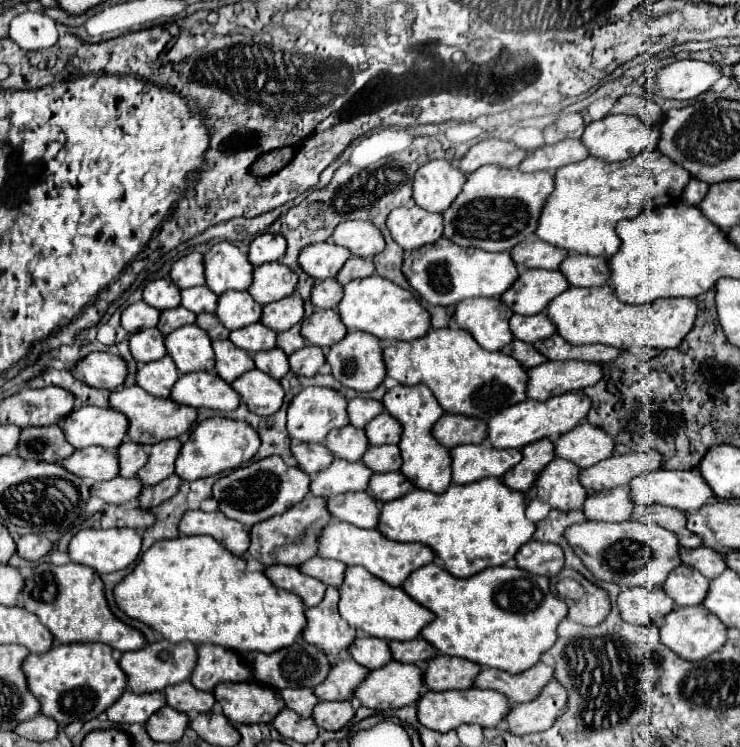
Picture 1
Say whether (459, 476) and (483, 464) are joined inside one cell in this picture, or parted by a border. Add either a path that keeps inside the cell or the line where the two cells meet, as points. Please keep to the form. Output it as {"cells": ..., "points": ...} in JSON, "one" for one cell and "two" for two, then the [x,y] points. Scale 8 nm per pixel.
{"cells":"one","points":[[472,470]]}

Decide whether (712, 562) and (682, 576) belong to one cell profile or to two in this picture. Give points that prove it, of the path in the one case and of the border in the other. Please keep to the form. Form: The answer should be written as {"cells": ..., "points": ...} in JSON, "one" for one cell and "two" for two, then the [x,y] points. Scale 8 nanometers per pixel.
{"cells":"two","points":[[682,564],[695,568],[698,572],[701,572],[705,577],[708,577],[708,580],[710,580]]}

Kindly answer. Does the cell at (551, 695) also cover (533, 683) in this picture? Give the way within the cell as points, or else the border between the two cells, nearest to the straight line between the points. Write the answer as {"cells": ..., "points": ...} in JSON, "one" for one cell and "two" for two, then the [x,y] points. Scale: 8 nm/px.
{"cells":"two","points":[[512,704],[534,701],[539,697],[545,685],[554,679]]}

